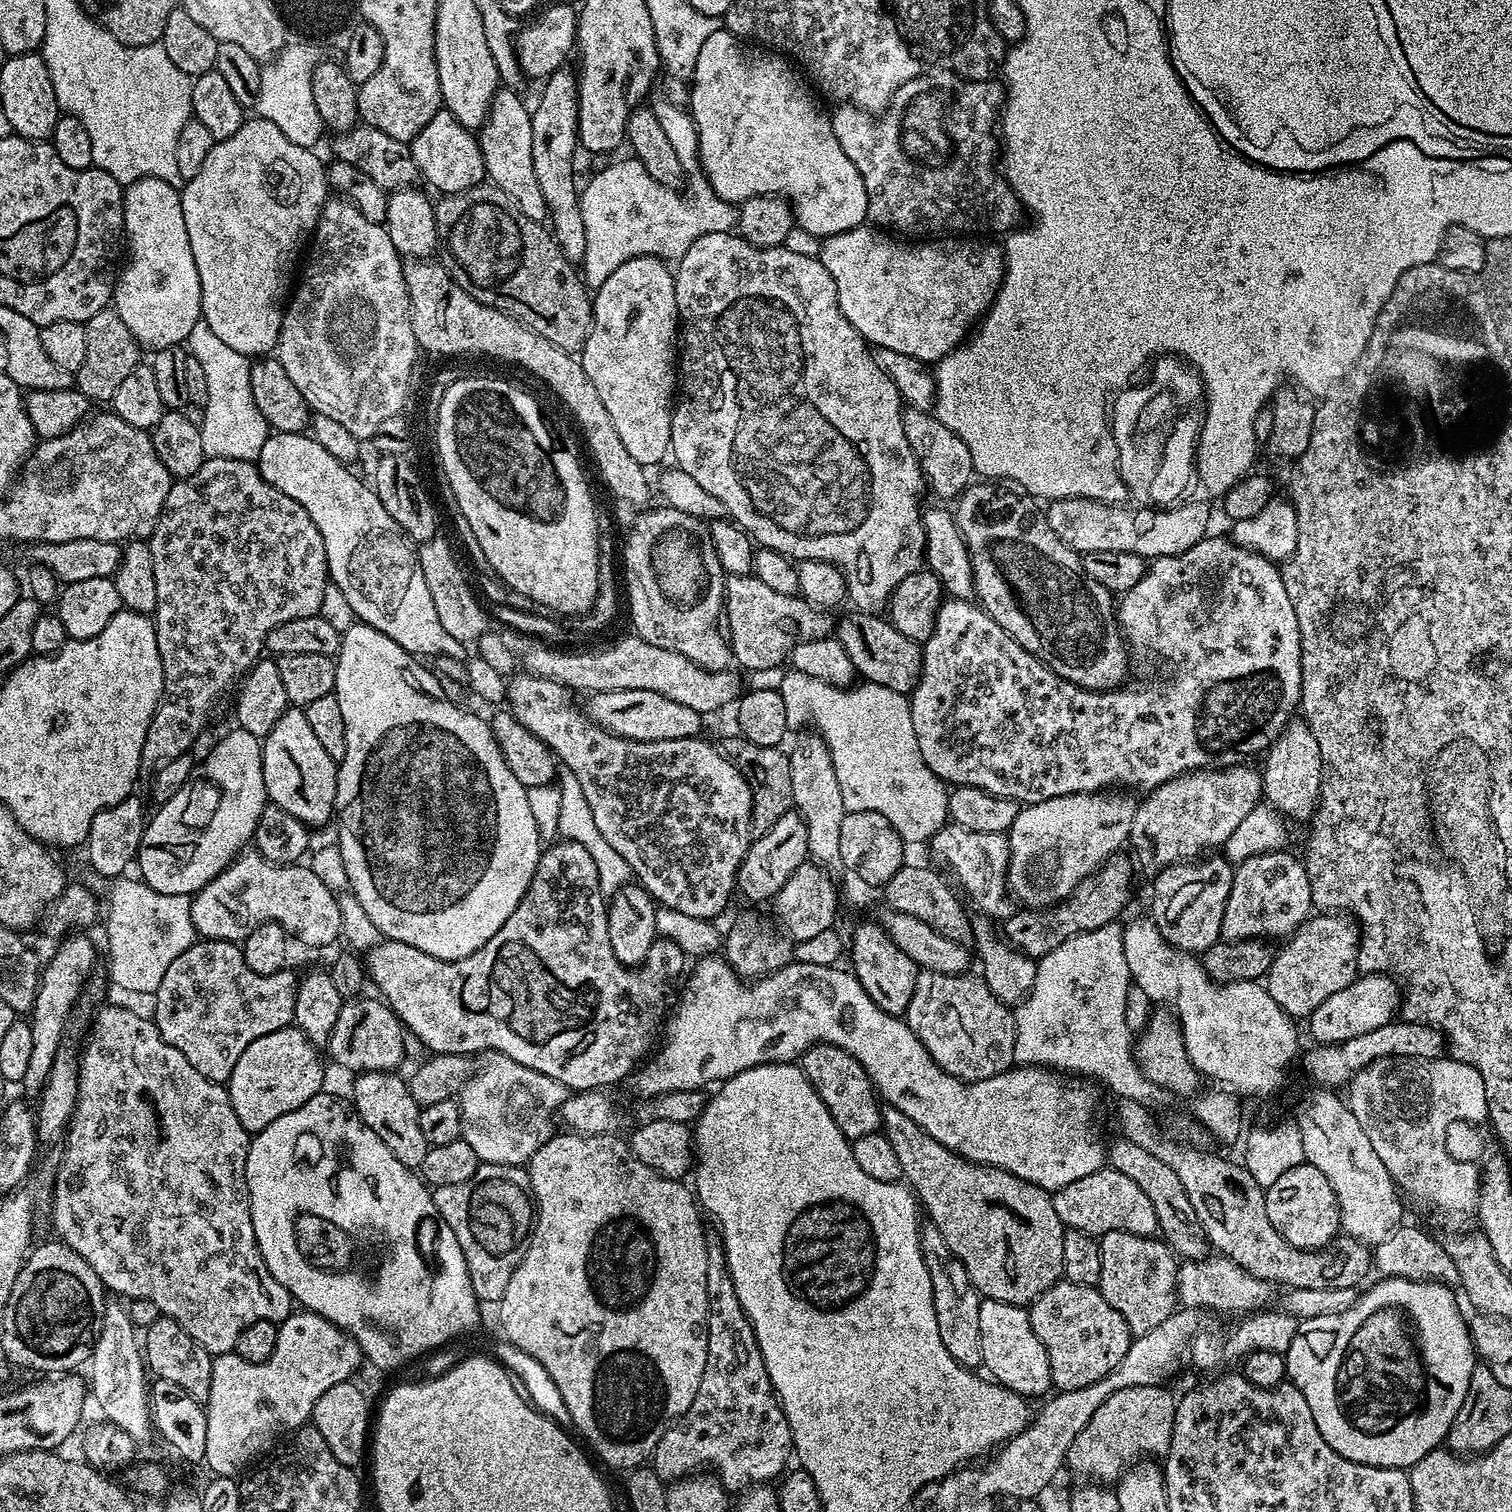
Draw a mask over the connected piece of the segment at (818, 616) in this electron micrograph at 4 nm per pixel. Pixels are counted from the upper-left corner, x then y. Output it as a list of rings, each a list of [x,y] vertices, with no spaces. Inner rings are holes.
[[[755,574],[746,576],[728,576],[726,580],[726,587],[724,590],[724,615],[723,619],[728,620],[728,628],[726,627],[726,635],[728,637],[728,644],[732,647],[732,658],[737,665],[741,664],[744,668],[749,668],[752,672],[768,672],[771,668],[776,668],[780,663],[787,661],[791,657],[794,646],[798,646],[802,642],[810,642],[811,640],[823,640],[831,637],[834,632],[834,620],[831,620],[827,611],[821,610],[815,604],[808,603],[803,596],[797,594],[791,596],[790,594],[778,594],[778,590],[774,590],[771,586],[766,586],[766,582],[762,582]]]

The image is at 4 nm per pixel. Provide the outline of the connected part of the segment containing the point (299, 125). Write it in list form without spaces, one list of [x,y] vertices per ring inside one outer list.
[[[292,44],[280,49],[275,57],[260,69],[260,89],[254,108],[265,120],[274,122],[290,142],[298,142],[298,146],[315,149],[320,140],[320,132],[325,131],[320,120],[318,106],[314,106],[314,94],[310,94],[312,71],[320,63],[322,56],[308,44]]]

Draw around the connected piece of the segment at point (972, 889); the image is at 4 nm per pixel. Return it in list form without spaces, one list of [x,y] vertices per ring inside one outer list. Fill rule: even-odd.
[[[947,824],[940,828],[928,842],[933,852],[948,866],[960,882],[976,910],[994,920],[1005,920],[1016,911],[1015,901],[1008,897],[1007,871],[1009,844],[1005,833],[969,831],[964,826]]]

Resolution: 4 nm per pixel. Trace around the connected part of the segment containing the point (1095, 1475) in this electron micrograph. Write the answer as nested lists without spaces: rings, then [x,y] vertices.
[[[1158,1384],[1142,1385],[1140,1388],[1124,1389],[1116,1394],[1111,1394],[1110,1398],[1106,1398],[1098,1410],[1094,1411],[1094,1416],[1083,1427],[1082,1432],[1074,1438],[1067,1456],[1067,1467],[1072,1467],[1078,1475],[1084,1476],[1080,1478],[1091,1478],[1101,1485],[1108,1486],[1119,1481],[1137,1458],[1163,1458],[1167,1456],[1170,1438],[1174,1434],[1178,1400],[1175,1395],[1172,1397],[1166,1389],[1167,1387]]]

